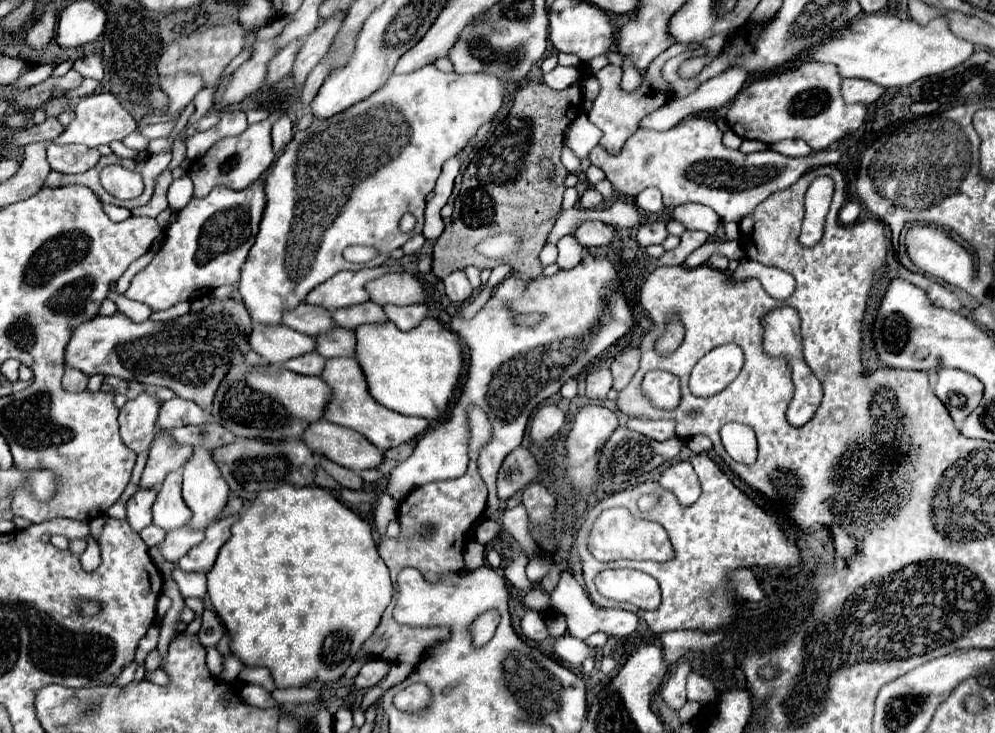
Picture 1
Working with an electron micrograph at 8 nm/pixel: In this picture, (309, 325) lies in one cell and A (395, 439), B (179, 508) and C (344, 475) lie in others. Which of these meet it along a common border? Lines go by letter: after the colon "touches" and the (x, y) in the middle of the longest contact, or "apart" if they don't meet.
A: apart
B: apart
C: apart

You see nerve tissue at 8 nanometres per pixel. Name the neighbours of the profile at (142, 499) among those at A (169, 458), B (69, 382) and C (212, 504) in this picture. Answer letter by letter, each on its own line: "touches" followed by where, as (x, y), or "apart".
A: touches (147, 489)
B: apart
C: apart

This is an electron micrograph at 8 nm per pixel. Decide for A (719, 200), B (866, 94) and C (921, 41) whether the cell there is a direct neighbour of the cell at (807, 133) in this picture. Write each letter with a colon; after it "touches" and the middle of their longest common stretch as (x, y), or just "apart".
A: touches (820, 150)
B: touches (849, 103)
C: touches (827, 63)

